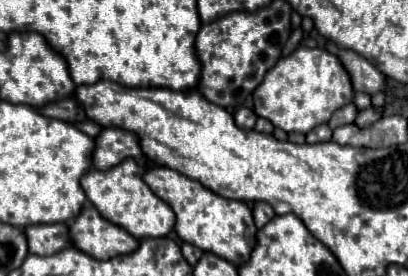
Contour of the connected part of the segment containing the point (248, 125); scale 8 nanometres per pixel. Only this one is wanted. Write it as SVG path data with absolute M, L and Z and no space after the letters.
M241 107L241 109L235 111L235 123L237 123L239 129L245 129L245 131L247 129L253 129L255 127L255 121L257 121L257 115L251 109Z

